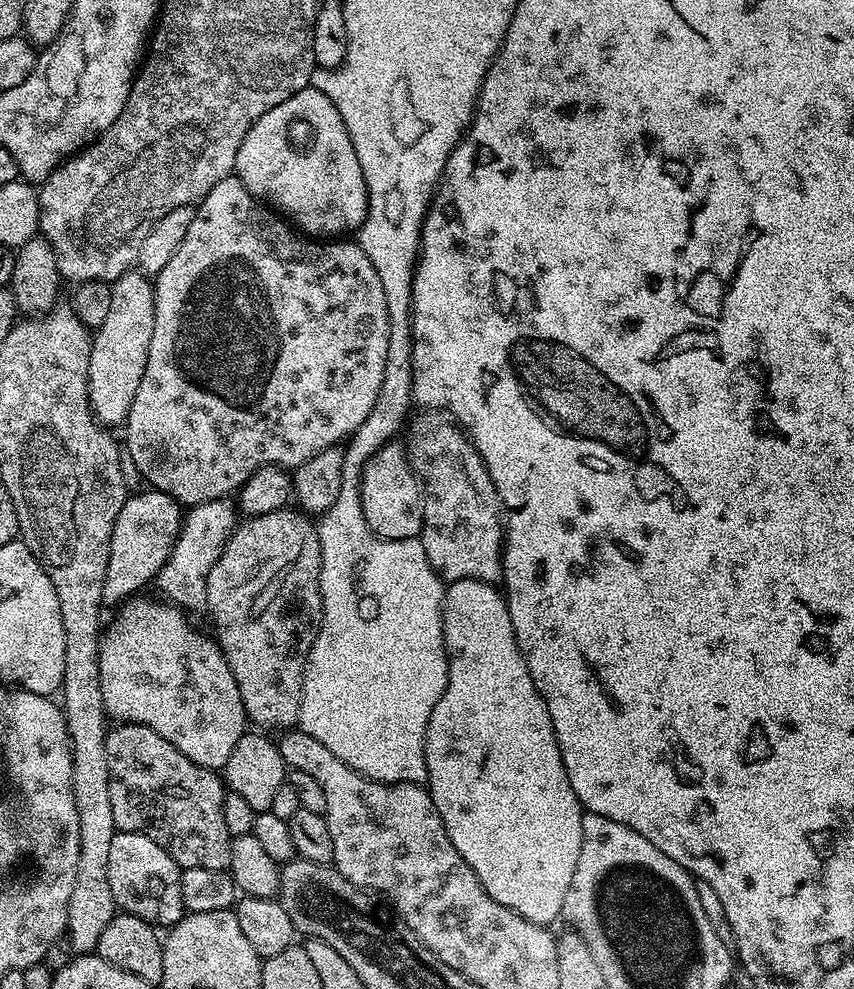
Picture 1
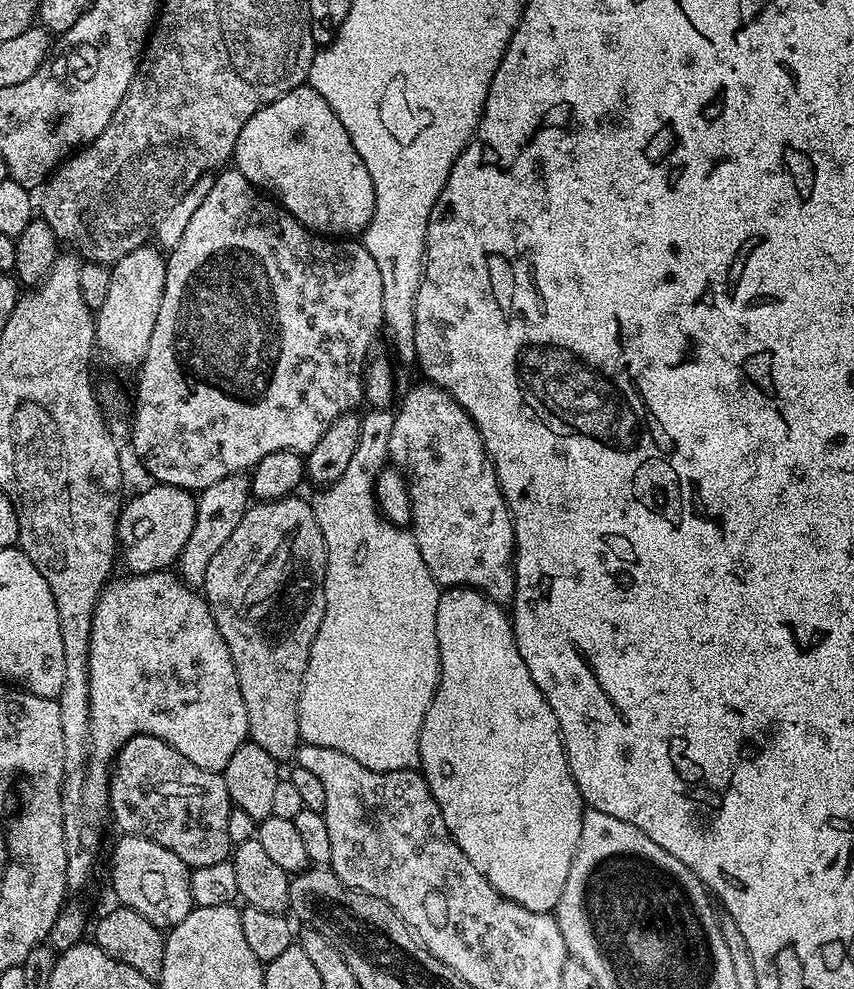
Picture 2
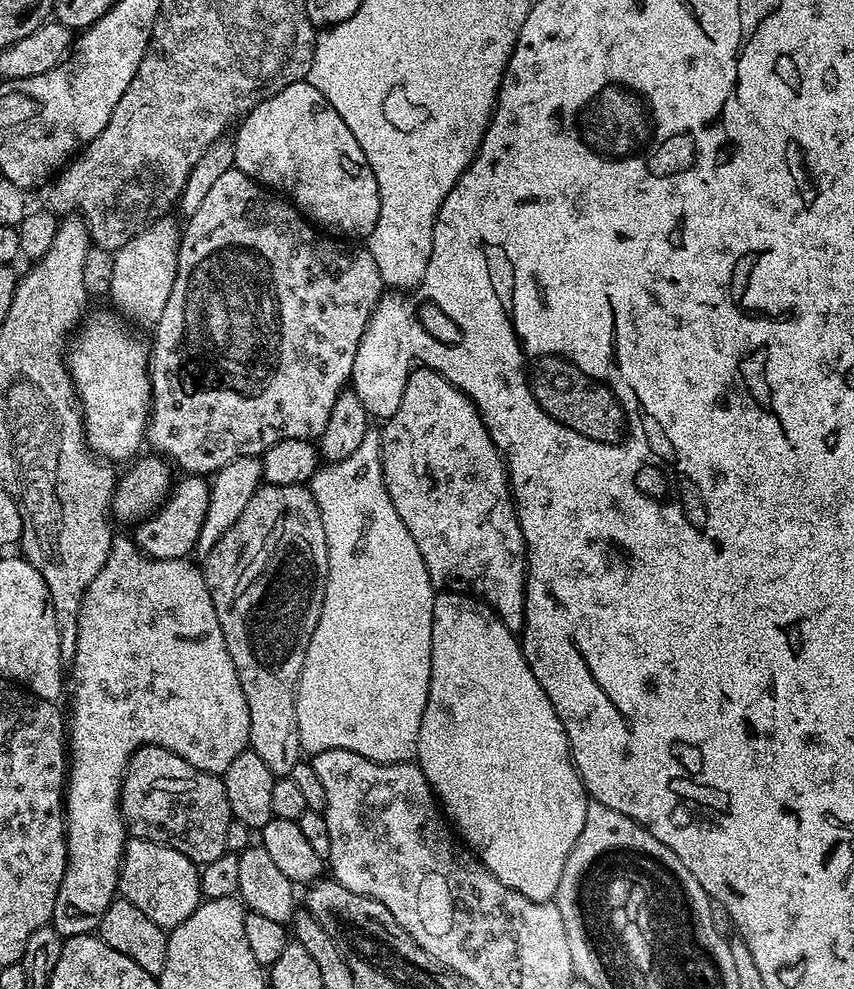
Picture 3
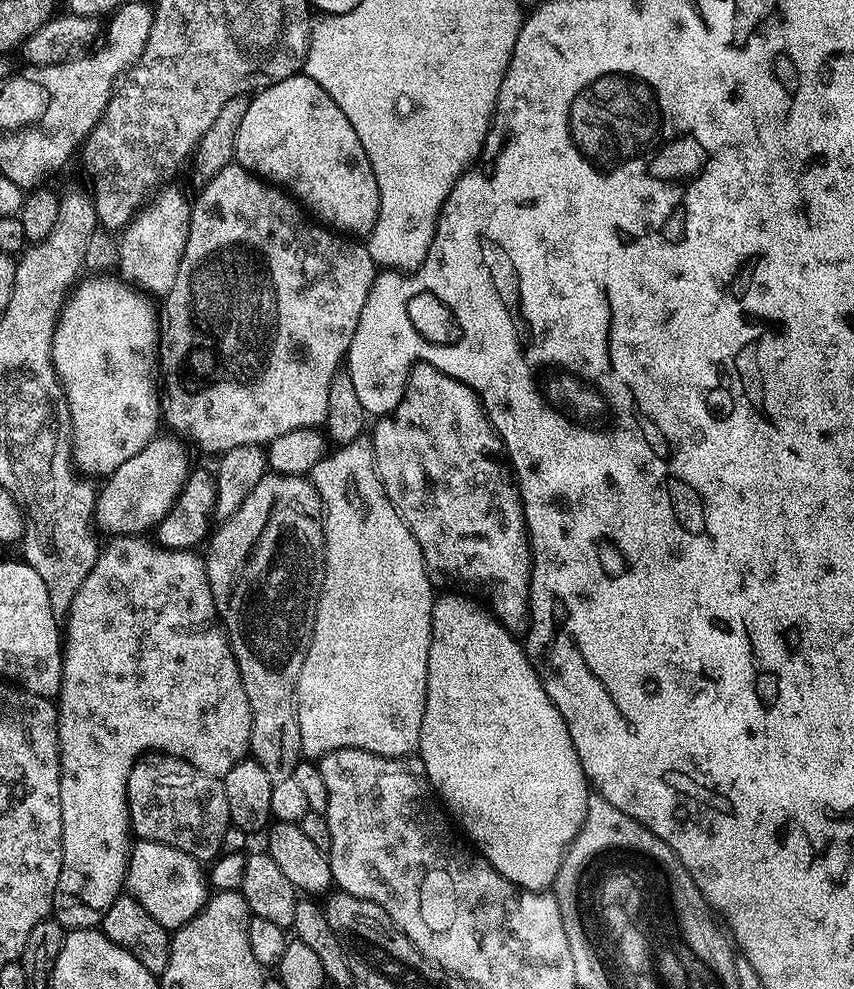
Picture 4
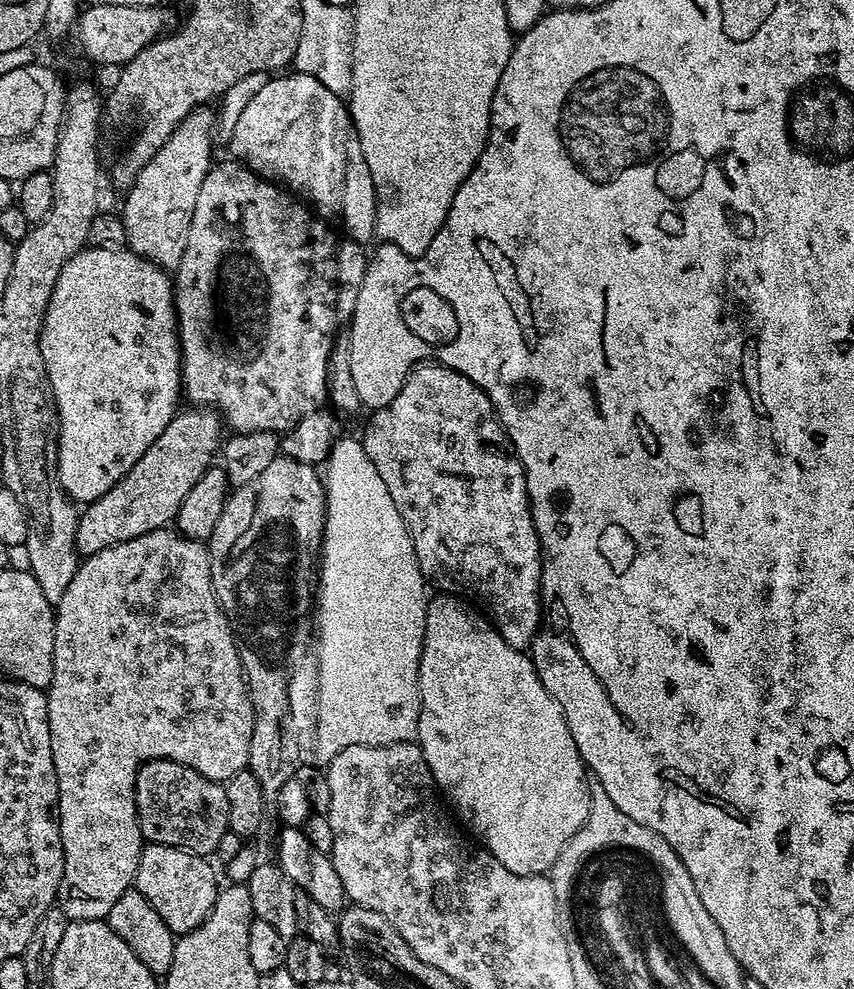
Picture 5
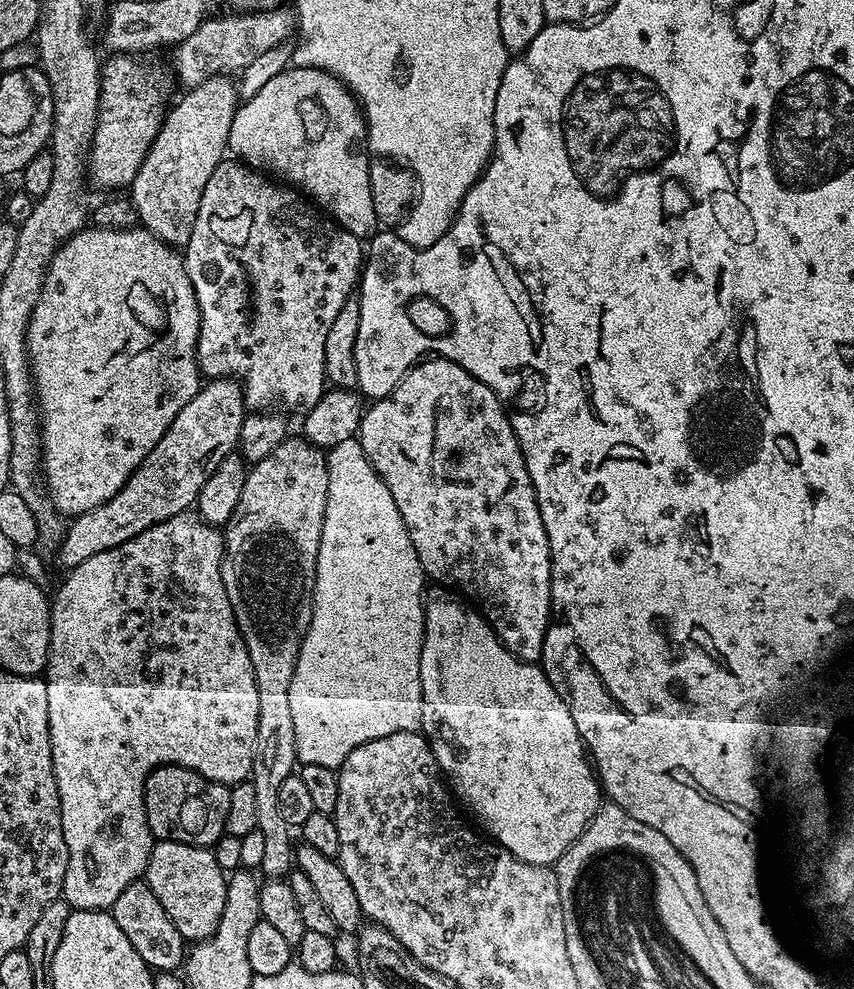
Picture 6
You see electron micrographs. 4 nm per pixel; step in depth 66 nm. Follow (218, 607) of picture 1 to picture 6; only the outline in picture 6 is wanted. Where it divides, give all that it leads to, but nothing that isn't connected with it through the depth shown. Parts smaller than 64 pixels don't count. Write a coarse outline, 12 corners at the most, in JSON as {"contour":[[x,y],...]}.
{"contour":[[285,438],[222,528],[222,586],[258,686],[259,871],[287,877],[278,789],[312,617],[328,461]]}

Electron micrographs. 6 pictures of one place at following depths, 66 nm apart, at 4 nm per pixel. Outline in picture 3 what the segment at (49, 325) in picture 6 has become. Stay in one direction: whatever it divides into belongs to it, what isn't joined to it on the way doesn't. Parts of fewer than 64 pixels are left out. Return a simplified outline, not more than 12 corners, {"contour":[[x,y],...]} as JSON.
{"contour":[[112,312],[66,348],[89,449],[141,451],[150,348]]}

